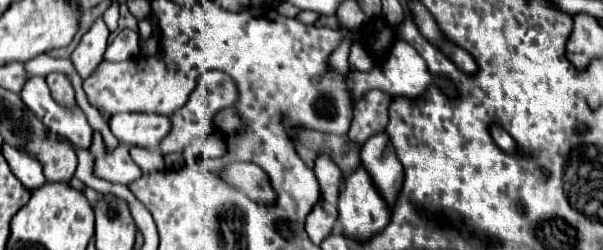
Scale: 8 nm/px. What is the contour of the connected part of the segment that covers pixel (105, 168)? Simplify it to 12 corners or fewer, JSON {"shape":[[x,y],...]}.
{"shape":[[101,133],[89,151],[99,179],[129,185],[143,175],[129,147],[105,149]]}

